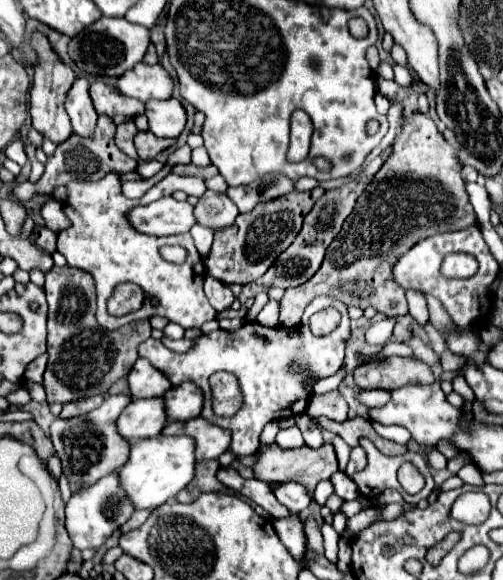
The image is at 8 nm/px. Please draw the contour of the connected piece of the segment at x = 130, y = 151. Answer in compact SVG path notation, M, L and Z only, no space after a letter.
M132 121L120 123L120 125L118 125L118 131L116 131L116 145L118 145L126 155L130 155L132 159L138 159L136 149L134 149L134 143L132 143L136 131L138 131L138 129L134 127Z

